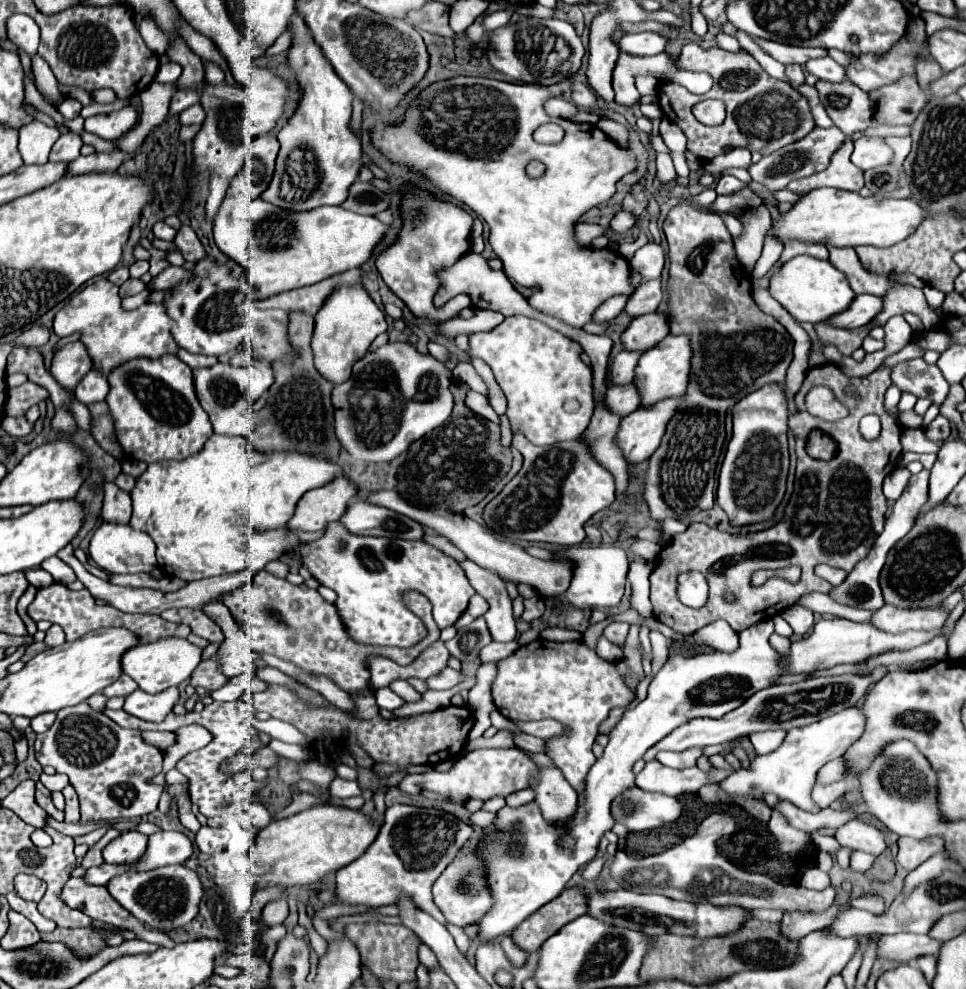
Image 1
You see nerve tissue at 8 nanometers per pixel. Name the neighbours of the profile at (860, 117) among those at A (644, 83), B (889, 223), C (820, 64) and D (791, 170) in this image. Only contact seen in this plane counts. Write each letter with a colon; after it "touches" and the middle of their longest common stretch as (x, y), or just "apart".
A: apart
B: apart
C: touches (831, 81)
D: touches (841, 130)

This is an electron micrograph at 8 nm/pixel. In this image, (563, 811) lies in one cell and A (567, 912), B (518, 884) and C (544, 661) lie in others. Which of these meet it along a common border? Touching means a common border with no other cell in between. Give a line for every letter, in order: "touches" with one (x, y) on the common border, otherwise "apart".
A: apart
B: touches (558, 821)
C: touches (566, 779)

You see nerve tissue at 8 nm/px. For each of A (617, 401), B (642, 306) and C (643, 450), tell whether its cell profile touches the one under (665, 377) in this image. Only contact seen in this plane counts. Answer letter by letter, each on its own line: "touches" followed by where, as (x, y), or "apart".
A: touches (638, 391)
B: apart
C: touches (660, 398)

